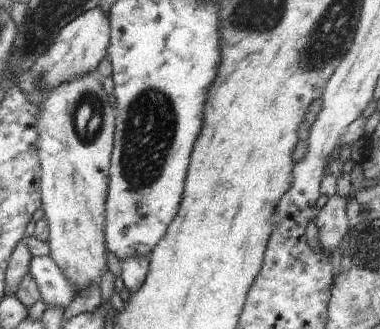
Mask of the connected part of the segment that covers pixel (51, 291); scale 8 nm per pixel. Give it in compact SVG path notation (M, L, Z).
M49 255L32 256L29 273L35 279L41 298L47 306L60 306L65 310L77 294L72 282L65 278L64 272Z

